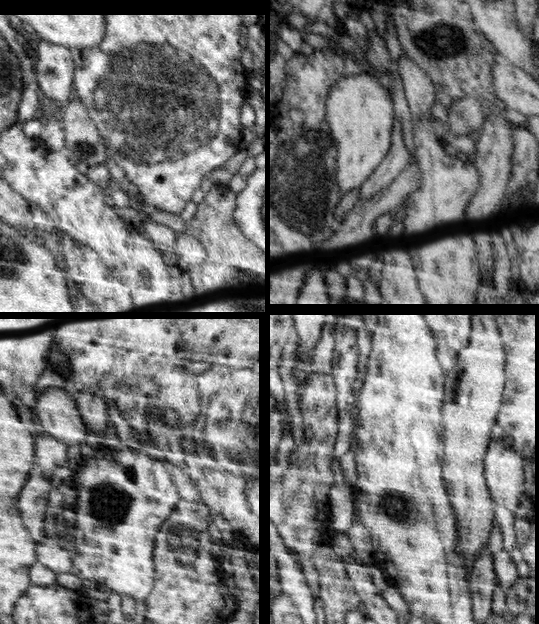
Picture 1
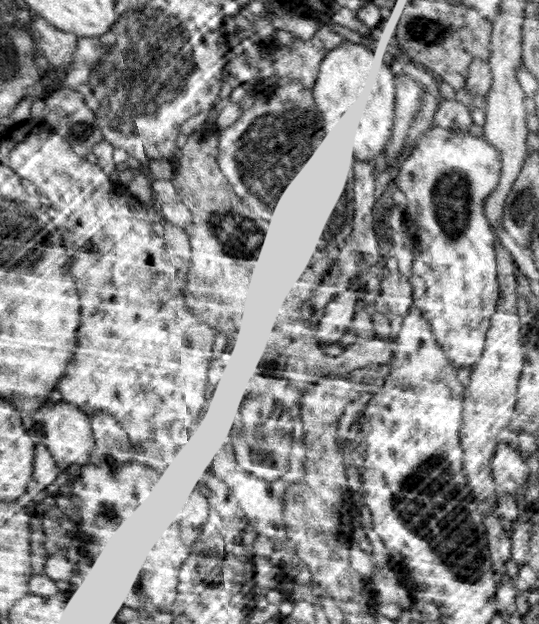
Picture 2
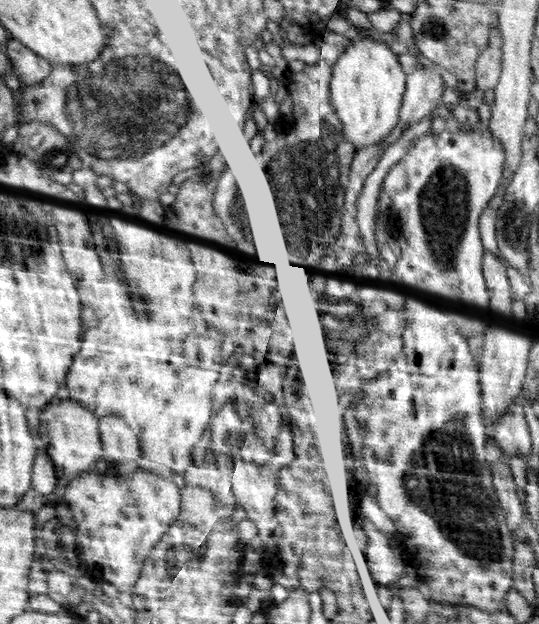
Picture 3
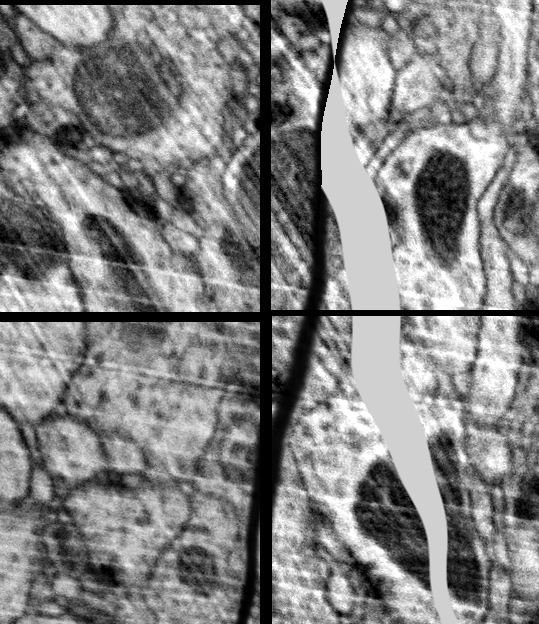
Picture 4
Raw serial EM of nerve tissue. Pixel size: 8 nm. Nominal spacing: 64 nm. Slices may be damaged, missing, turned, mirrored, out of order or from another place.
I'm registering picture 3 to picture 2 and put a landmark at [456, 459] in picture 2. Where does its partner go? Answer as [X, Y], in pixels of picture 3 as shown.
[469, 433]

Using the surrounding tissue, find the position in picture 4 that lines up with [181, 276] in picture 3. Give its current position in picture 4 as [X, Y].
[189, 287]

